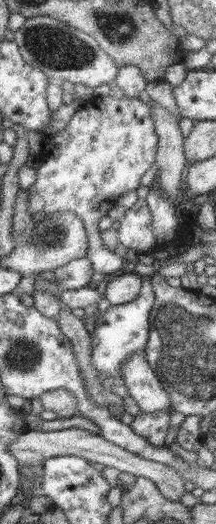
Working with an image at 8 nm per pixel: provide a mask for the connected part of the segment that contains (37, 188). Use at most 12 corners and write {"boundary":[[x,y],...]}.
{"boundary":[[86,98],[42,140],[28,213],[72,212],[86,259],[122,260],[98,222],[155,163],[138,98]]}

